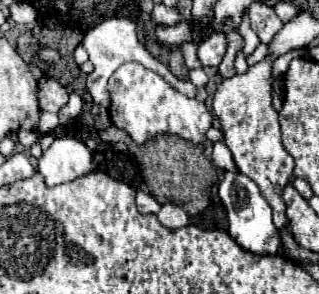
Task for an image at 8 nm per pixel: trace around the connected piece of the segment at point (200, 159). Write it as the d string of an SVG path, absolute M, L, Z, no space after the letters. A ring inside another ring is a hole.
M114 125L100 131L100 139L106 141L106 143L122 141L122 143L128 145L130 153L136 157L136 161L142 167L142 177L144 177L150 193L156 197L158 203L162 203L162 205L164 203L174 203L174 205L180 205L180 207L186 205L186 212L190 216L202 213L209 206L210 191L208 189L211 189L219 178L219 173L216 167L212 165L212 161L206 159L212 153L212 143L210 141L206 141L204 145L194 145L194 149L192 149L192 143L182 139L182 137L158 135L152 141L148 141L144 145L138 145L136 141L130 139L130 135L126 131L116 129Z

